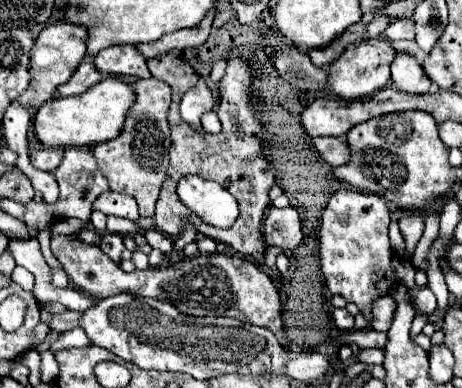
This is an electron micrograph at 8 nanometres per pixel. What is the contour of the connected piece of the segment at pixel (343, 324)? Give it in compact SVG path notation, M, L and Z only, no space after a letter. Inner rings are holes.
M336 308L332 318L334 318L334 324L338 326L340 332L350 332L354 328L354 318L348 314L346 308Z

